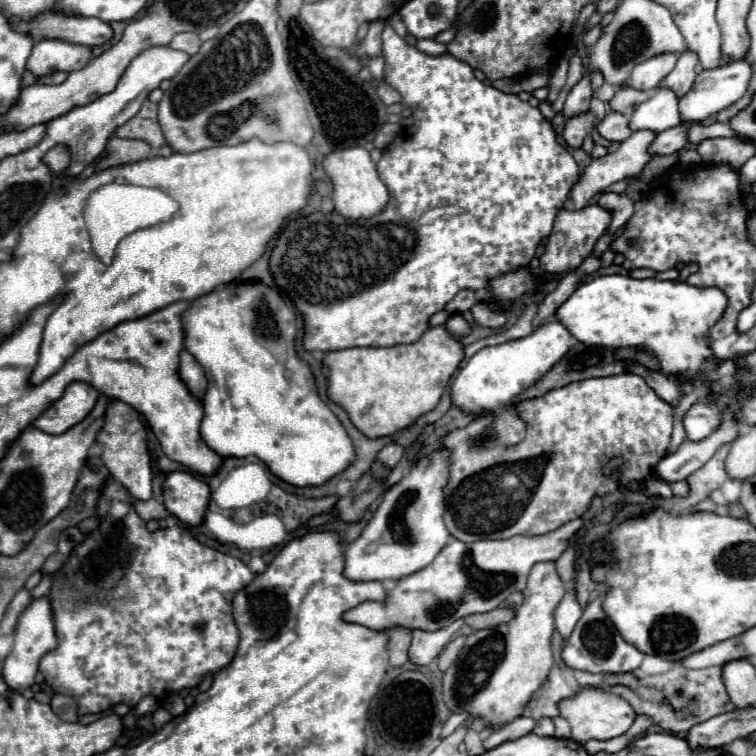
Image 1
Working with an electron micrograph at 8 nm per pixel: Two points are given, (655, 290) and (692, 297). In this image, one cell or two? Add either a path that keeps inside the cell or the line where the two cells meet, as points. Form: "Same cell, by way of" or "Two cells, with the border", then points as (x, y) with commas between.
Same cell, by way of (674, 292)

